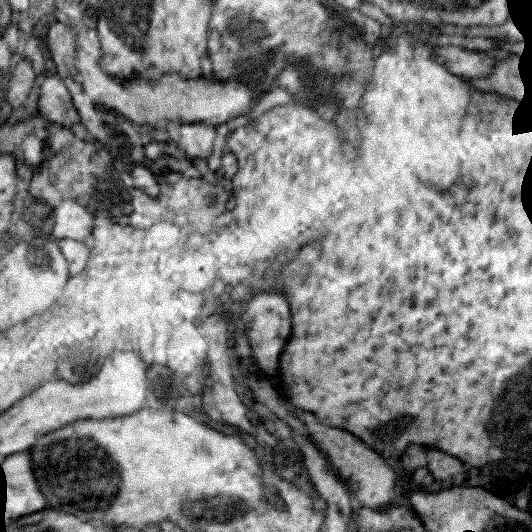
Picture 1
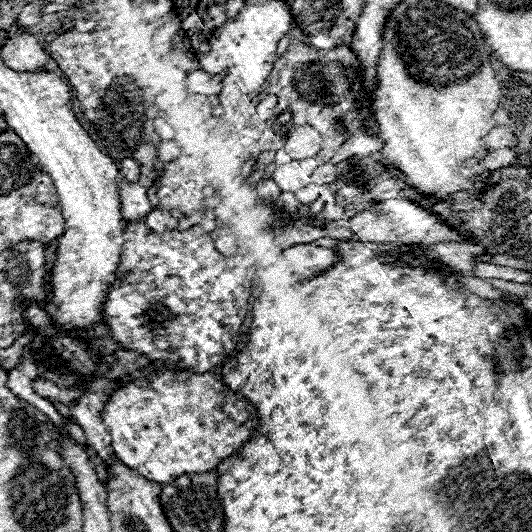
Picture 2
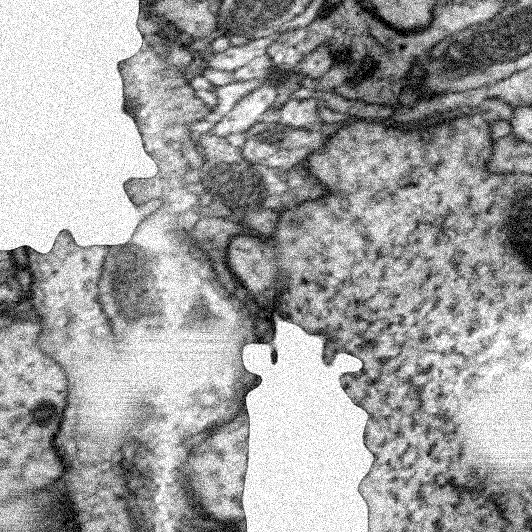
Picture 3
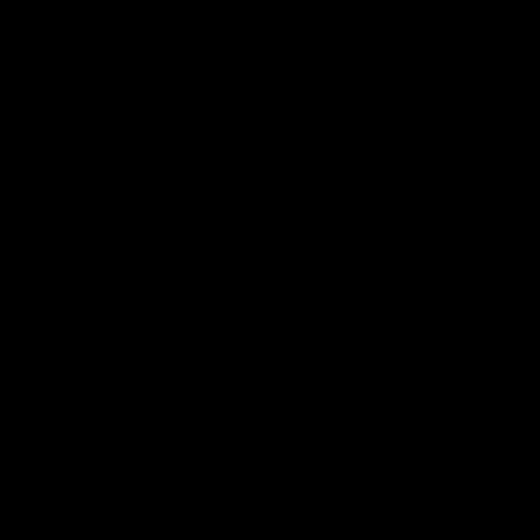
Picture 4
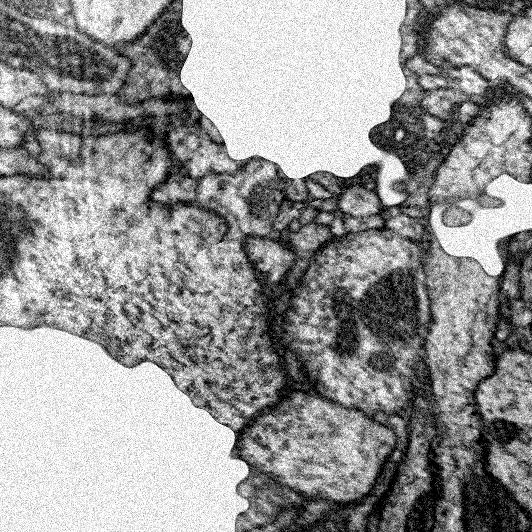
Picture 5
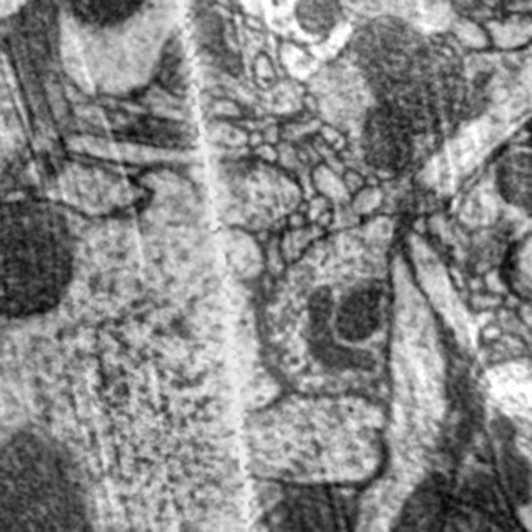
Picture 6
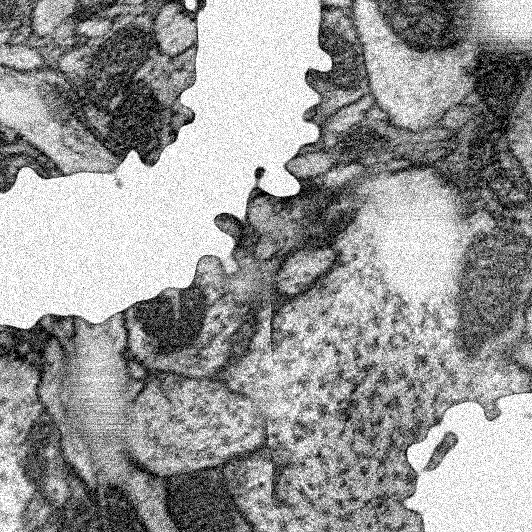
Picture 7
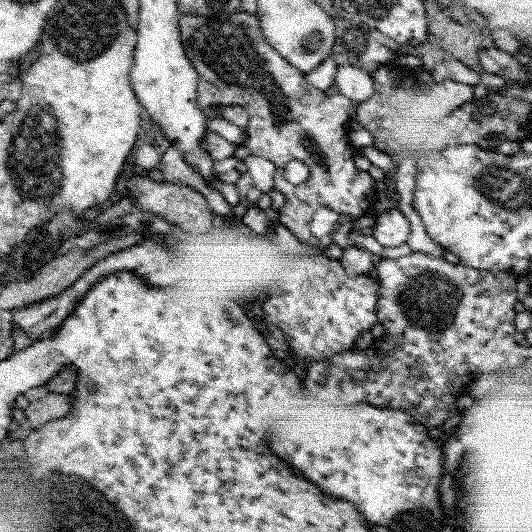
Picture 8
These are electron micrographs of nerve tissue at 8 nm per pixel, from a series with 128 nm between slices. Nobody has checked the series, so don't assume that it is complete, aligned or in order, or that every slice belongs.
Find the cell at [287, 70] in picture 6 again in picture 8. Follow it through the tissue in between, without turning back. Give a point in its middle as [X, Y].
[323, 76]

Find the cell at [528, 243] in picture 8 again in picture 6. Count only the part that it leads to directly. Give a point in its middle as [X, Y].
[524, 187]

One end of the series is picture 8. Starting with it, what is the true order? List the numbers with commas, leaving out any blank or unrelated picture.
8, 1, 2, 7, 6, 5, 3

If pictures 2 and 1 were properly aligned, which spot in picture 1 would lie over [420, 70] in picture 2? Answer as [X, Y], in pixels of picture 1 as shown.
[84, 453]

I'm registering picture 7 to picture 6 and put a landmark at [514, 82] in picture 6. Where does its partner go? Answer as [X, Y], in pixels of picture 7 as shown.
[12, 89]

